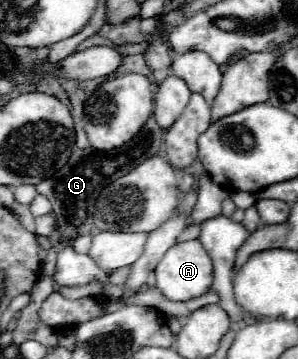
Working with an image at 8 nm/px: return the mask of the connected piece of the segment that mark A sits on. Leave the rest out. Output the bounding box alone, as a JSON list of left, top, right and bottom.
[155,239,213,301]

